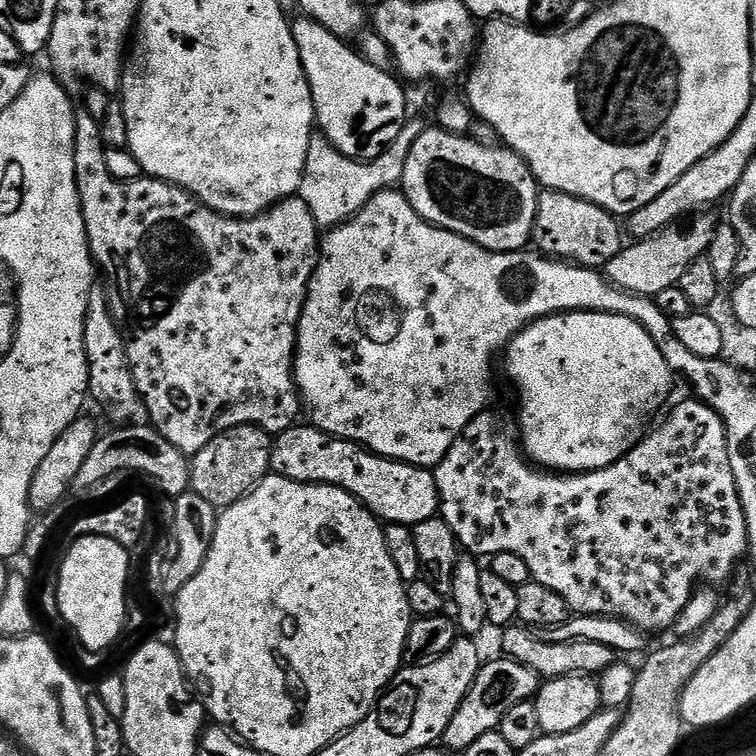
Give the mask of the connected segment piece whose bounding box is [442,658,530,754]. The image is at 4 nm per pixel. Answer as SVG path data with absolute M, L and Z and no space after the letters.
M499 658L481 663L478 674L466 694L462 698L460 709L450 718L450 726L446 726L442 737L442 744L449 753L462 754L466 746L472 745L482 734L497 731L510 706L518 706L523 700L529 699L528 684L524 681L526 669L524 665L507 658Z

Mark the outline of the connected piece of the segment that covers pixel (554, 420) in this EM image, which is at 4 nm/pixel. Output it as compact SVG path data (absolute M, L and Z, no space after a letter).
M558 312L555 316L544 316L540 320L533 320L532 323L527 324L509 342L506 355L508 355L508 376L516 383L516 388L520 391L518 432L522 437L522 451L533 464L556 474L593 472L618 462L631 448L635 448L644 439L650 428L648 423L655 418L656 411L667 402L668 395L672 392L674 374L670 370L670 366L666 366L666 358L662 358L658 346L654 346L654 338L650 338L650 334L646 334L646 330L642 330L642 326L638 326L638 322L625 316L598 314L597 312Z

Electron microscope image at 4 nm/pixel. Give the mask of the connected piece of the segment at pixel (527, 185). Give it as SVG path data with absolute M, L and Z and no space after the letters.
M439 126L425 127L404 156L402 191L410 206L414 206L414 210L424 220L473 240L491 252L518 252L529 247L541 194L536 177L528 169L528 163L511 148L482 146L467 134L447 132Z

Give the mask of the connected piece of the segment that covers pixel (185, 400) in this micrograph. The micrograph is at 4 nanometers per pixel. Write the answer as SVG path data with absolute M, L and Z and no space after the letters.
M83 110L76 113L76 133L74 134L74 174L80 195L82 214L86 222L88 250L93 261L104 271L110 289L112 316L118 327L124 331L124 345L130 358L130 366L136 383L136 393L140 395L143 411L148 411L150 424L160 432L162 438L172 443L178 450L191 458L195 456L206 442L210 442L218 434L243 424L257 424L273 434L285 432L293 427L302 416L302 397L296 386L294 375L294 357L296 354L296 327L300 321L300 309L304 307L304 299L308 293L308 283L316 269L320 255L321 233L314 214L310 214L310 206L300 199L299 195L279 200L267 212L259 216L237 218L225 216L223 212L215 212L207 204L201 204L190 192L179 188L177 184L167 184L164 180L141 178L138 180L116 180L106 170L106 147L100 136L101 121L90 118Z

